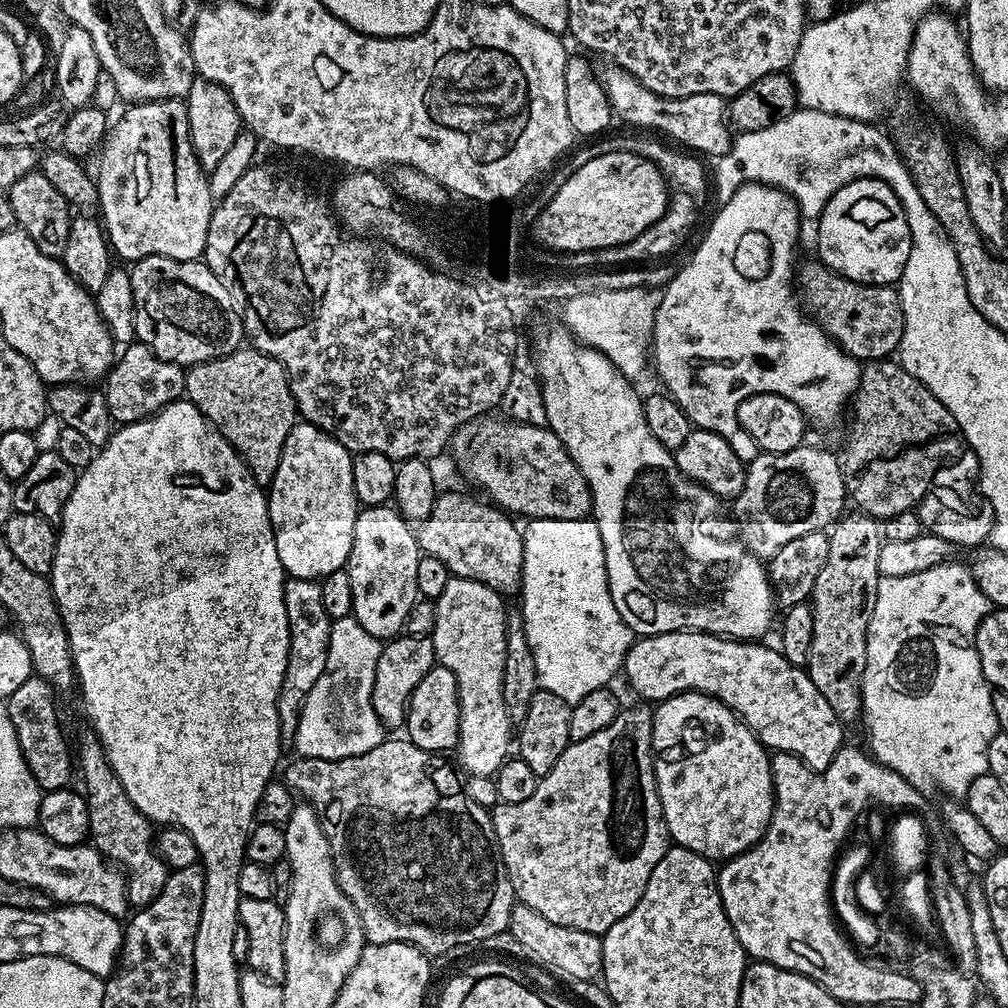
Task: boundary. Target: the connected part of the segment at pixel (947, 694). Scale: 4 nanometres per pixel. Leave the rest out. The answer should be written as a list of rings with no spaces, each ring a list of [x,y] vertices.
[[[945,562],[926,570],[922,574],[906,574],[906,578],[890,578],[881,576],[878,582],[878,594],[874,602],[874,614],[870,618],[868,627],[868,641],[866,642],[866,670],[862,682],[862,698],[864,699],[863,723],[868,723],[868,740],[872,743],[870,752],[881,764],[885,764],[891,772],[896,772],[901,781],[907,782],[911,787],[928,790],[933,784],[943,795],[948,798],[967,797],[970,790],[970,782],[974,778],[985,775],[988,771],[988,747],[990,742],[1000,731],[998,718],[994,718],[994,691],[980,665],[980,659],[975,650],[976,631],[978,626],[988,615],[990,605],[988,599],[982,594],[980,587],[976,585],[971,571],[966,570],[960,564]]]

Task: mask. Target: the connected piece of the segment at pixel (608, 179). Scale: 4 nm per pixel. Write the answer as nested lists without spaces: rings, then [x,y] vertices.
[[[610,151],[586,162],[557,188],[553,200],[536,218],[534,229],[546,247],[564,254],[617,248],[662,218],[669,195],[670,185],[654,162],[633,152]]]

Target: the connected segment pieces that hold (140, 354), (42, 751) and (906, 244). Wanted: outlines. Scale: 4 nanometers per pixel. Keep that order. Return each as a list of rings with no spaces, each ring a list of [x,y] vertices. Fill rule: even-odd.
[[[141,342],[127,345],[115,357],[107,376],[102,380],[102,395],[113,421],[120,426],[133,424],[181,399],[184,396],[184,373],[181,365],[158,358],[158,354]]]
[[[33,675],[14,694],[10,694],[6,701],[10,722],[14,726],[14,734],[24,751],[30,774],[34,774],[34,782],[44,792],[53,792],[59,788],[69,787],[74,776],[74,752],[70,747],[70,740],[64,737],[60,729],[60,720],[56,717],[57,693],[51,684],[46,683],[41,676]]]
[[[855,180],[842,190],[838,190],[826,202],[816,228],[816,252],[821,264],[859,284],[895,285],[906,266],[906,258],[910,258],[910,226],[898,198],[894,198],[894,190],[881,180]]]

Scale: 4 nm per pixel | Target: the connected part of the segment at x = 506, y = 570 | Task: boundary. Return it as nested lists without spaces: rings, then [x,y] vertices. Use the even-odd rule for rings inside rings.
[[[441,491],[428,517],[418,525],[416,543],[423,555],[438,558],[452,576],[482,582],[482,586],[490,586],[490,590],[499,592],[501,597],[509,598],[520,592],[524,534],[509,513],[487,499],[479,499],[464,492]]]

